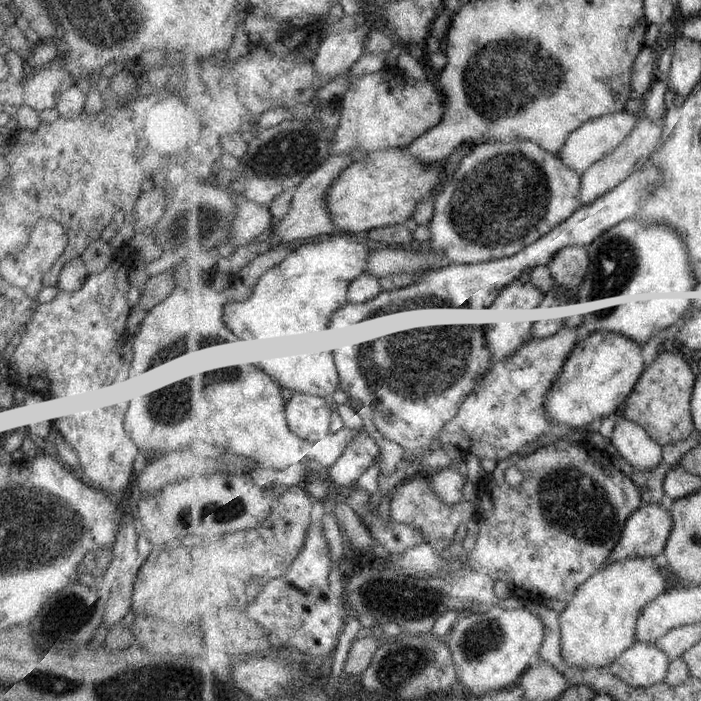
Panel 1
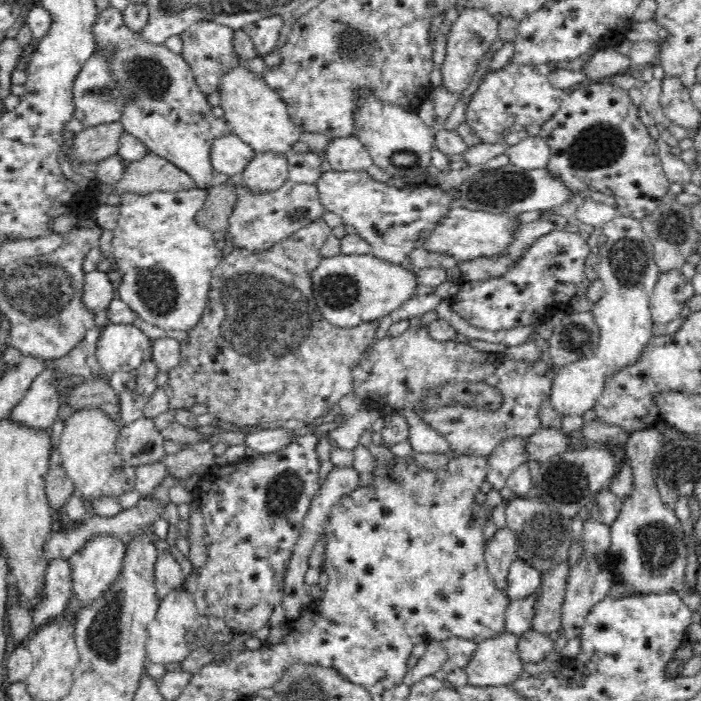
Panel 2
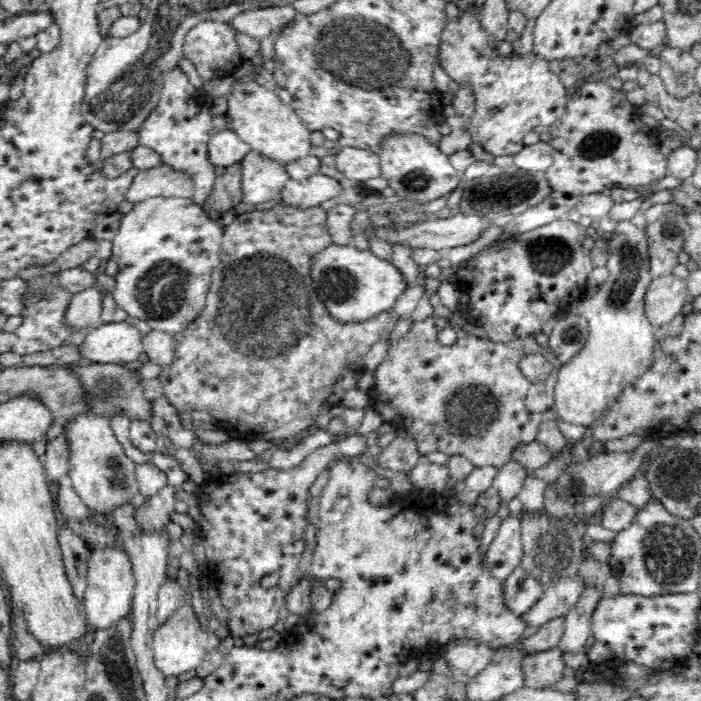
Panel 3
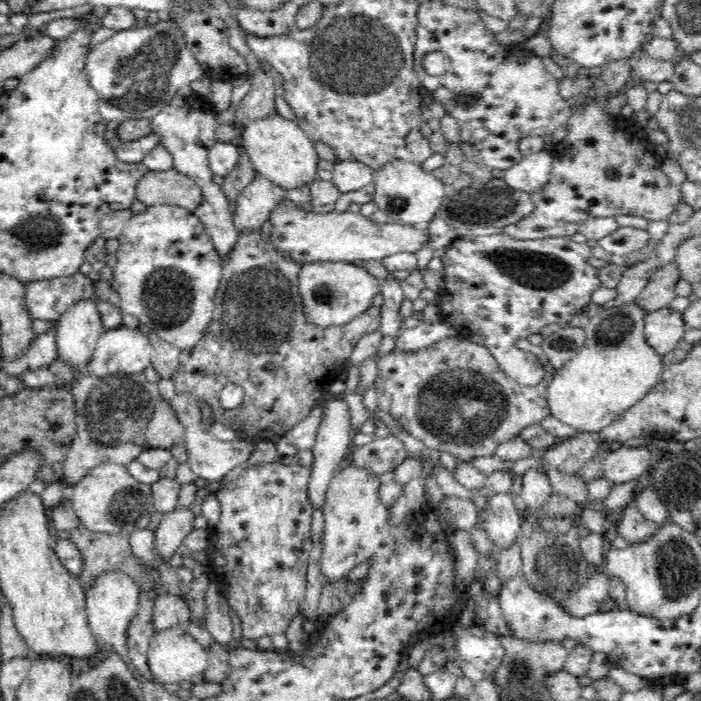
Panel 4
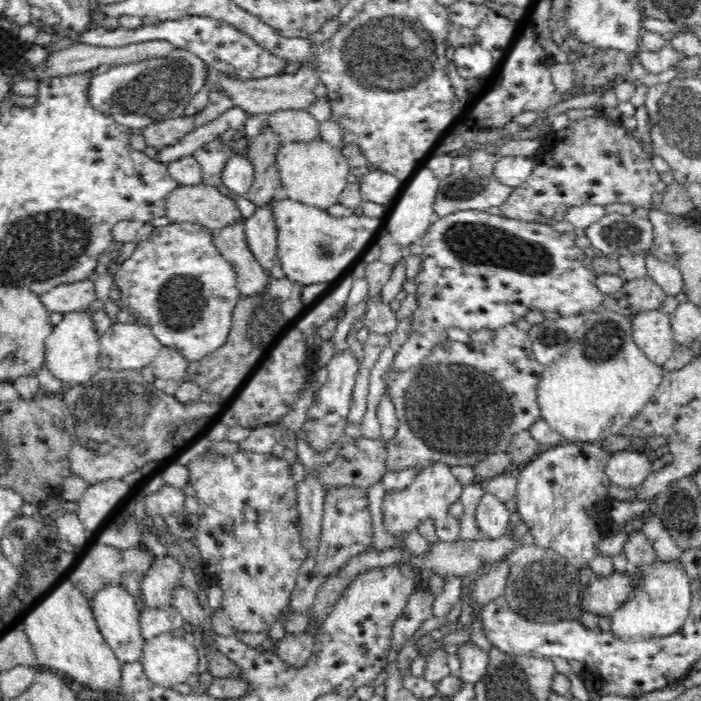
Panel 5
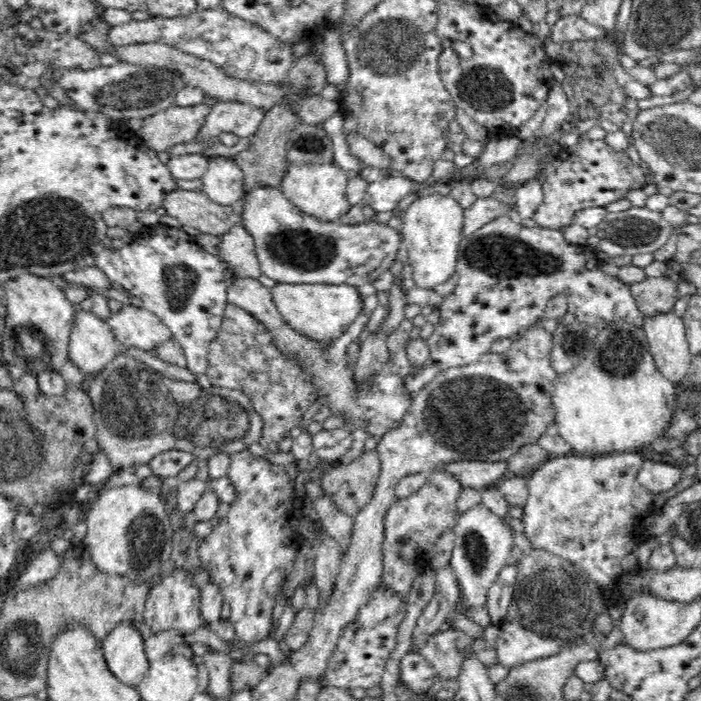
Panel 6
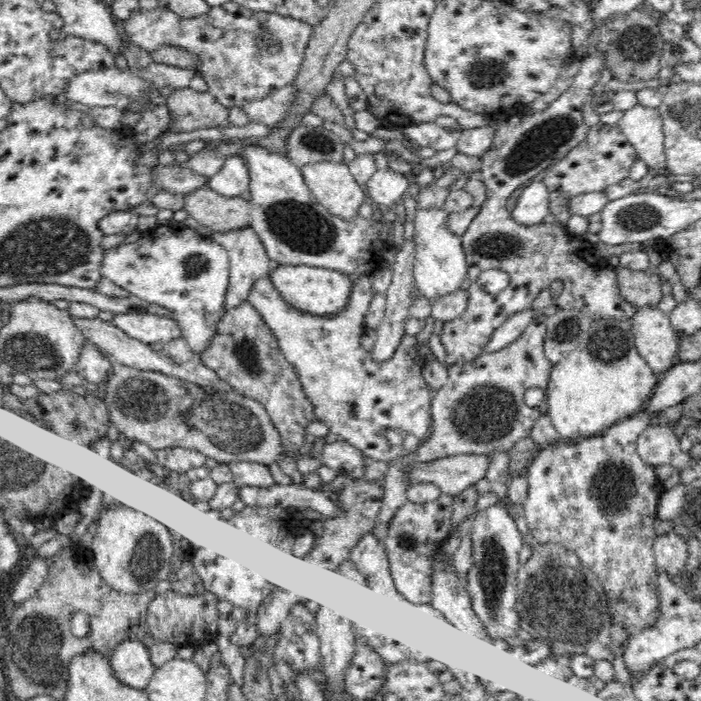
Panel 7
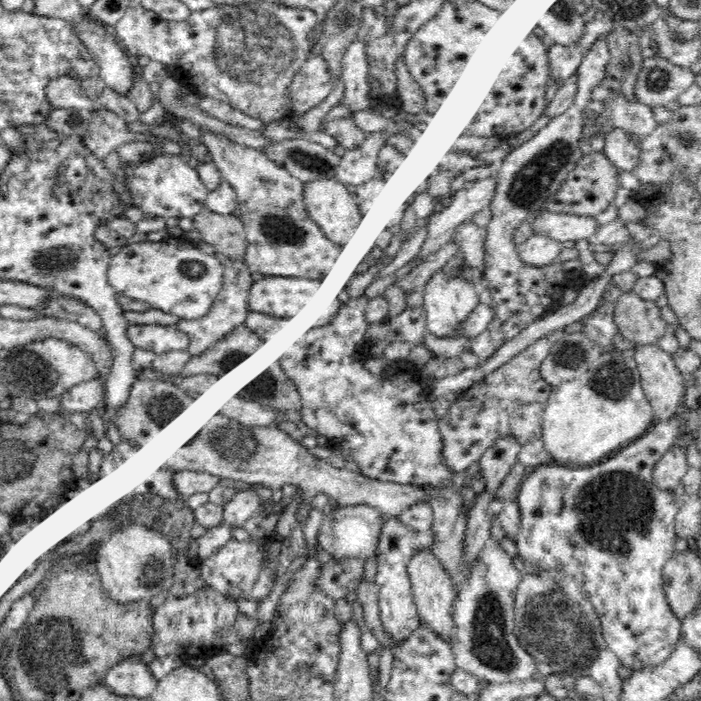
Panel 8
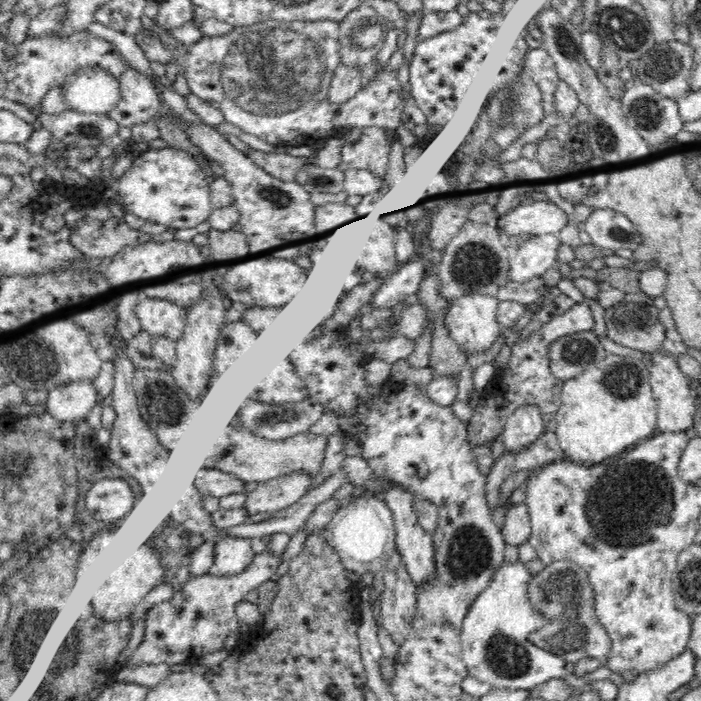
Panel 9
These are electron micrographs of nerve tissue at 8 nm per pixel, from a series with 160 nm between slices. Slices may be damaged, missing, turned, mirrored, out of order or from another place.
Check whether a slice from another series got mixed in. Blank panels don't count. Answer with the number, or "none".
1

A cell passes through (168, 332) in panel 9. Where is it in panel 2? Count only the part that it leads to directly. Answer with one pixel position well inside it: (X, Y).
(122, 347)

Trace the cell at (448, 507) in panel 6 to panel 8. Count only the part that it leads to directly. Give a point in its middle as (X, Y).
(398, 543)

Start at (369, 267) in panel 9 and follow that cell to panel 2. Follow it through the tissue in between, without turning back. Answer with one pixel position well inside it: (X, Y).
(254, 113)

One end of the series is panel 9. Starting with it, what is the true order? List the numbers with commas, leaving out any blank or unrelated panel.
9, 8, 7, 6, 5, 4, 3, 2

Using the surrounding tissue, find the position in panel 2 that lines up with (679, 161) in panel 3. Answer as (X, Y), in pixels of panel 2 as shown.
(681, 174)

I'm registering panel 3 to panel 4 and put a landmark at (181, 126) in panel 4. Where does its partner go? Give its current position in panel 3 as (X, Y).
(181, 126)

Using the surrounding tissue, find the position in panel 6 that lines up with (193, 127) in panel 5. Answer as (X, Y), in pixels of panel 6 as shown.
(184, 124)

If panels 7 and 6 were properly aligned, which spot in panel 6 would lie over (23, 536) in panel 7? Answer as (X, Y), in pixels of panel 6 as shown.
(20, 539)

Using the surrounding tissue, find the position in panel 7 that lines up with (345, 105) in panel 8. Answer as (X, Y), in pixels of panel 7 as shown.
(359, 105)

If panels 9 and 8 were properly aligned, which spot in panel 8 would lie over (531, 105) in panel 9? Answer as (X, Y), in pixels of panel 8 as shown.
(539, 99)

